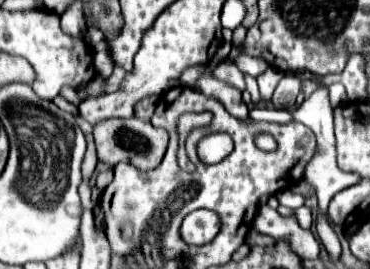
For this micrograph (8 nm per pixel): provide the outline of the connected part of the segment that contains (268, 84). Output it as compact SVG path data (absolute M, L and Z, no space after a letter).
M269 67L265 73L261 73L261 75L257 77L259 91L261 91L261 101L265 101L265 103L271 101L271 95L273 95L273 91L275 91L275 87L277 87L281 75L283 75L283 73L281 73L279 69Z

